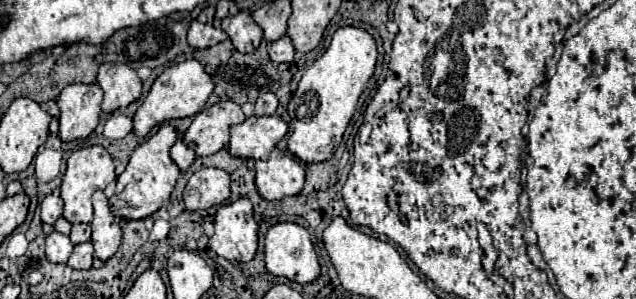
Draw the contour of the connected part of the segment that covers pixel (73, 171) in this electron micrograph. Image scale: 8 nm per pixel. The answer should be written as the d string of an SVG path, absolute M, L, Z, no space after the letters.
M87 146L81 150L75 150L67 158L67 170L61 182L61 200L65 202L63 208L63 218L71 224L75 222L85 222L89 224L93 220L93 206L91 206L91 196L95 190L105 190L109 182L115 180L115 166L113 158L103 146Z

